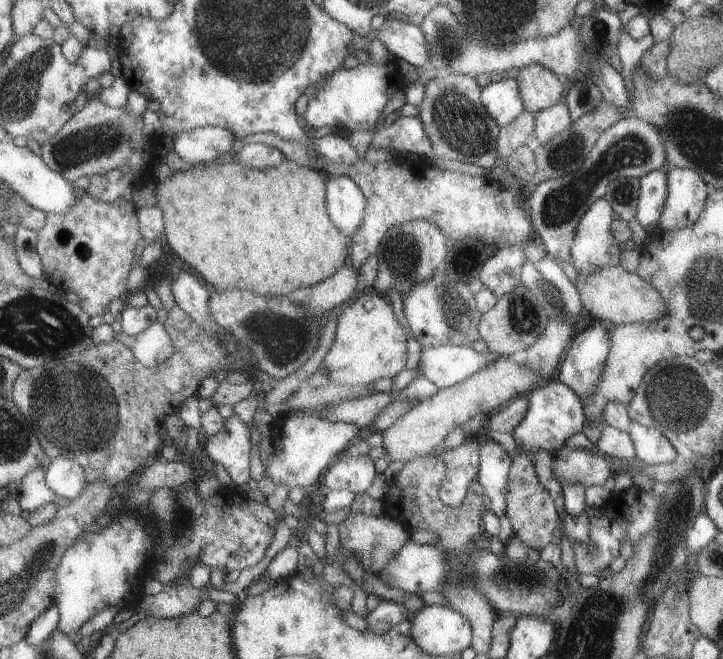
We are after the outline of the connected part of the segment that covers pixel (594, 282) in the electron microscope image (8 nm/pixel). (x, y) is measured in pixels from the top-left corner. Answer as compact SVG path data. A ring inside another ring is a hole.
M597 266L589 274L577 273L575 278L581 306L592 314L594 319L607 321L613 324L649 324L655 320L661 320L665 316L665 304L654 288L641 280L637 273L625 271L617 266Z

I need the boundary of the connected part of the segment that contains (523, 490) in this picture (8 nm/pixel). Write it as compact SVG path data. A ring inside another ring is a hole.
M518 449L510 456L511 462L507 471L505 484L504 515L511 526L512 536L532 551L539 551L550 542L551 532L558 526L558 514L548 490L535 477L533 463Z

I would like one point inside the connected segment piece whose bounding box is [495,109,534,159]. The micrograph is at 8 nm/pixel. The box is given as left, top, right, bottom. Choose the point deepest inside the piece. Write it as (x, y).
(513, 134)

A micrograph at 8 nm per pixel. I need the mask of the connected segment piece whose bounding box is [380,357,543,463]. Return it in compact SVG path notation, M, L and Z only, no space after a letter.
M498 357L495 362L483 366L479 372L463 378L461 382L438 389L425 400L411 407L391 424L382 430L380 436L383 440L383 458L387 462L408 461L409 459L431 454L434 448L441 444L443 438L456 426L461 426L469 418L480 414L488 416L499 408L501 404L508 403L512 398L528 394L531 389L542 383L543 380L529 368L511 362L507 357Z

